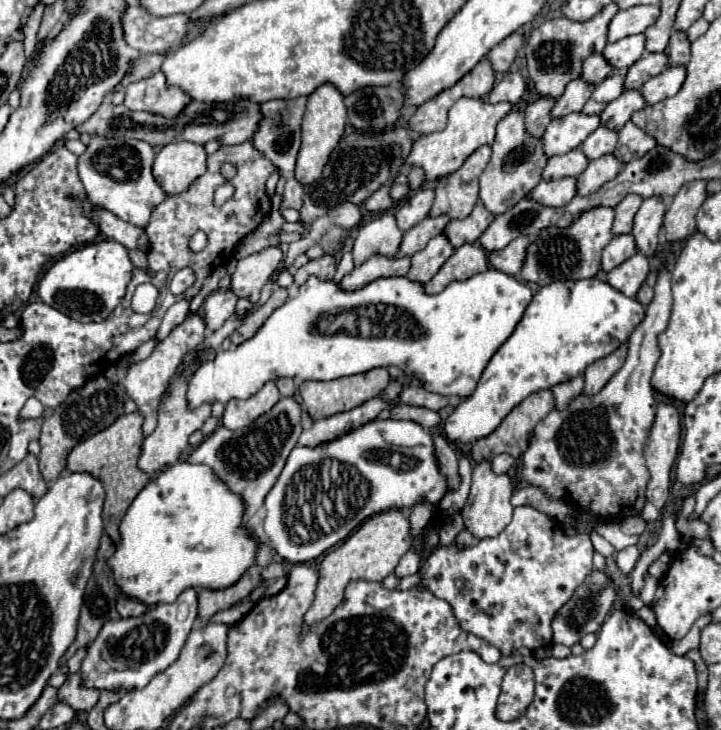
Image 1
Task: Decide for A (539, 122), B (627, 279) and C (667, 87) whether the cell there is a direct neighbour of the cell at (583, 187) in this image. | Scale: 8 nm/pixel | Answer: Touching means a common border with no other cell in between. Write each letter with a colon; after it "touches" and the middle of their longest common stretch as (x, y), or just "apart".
A: apart
B: apart
C: apart

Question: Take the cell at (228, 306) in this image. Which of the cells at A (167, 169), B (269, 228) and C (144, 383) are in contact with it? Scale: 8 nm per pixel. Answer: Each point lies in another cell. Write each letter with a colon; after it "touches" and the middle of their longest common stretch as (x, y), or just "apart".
A: apart
B: apart
C: touches (203, 321)

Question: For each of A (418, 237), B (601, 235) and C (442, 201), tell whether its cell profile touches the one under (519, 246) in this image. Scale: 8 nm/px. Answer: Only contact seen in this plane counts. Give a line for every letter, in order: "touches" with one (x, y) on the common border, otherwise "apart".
A: apart
B: touches (525, 257)
C: apart

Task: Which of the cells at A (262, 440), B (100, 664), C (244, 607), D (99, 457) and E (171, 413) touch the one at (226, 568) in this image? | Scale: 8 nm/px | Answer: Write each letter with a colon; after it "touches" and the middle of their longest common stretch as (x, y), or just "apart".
A: touches (221, 479)
B: touches (172, 601)
C: apart
D: touches (129, 506)
E: touches (169, 465)

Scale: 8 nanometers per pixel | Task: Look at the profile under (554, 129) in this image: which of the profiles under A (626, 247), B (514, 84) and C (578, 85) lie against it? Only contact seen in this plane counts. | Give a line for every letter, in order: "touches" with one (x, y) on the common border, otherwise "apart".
A: apart
B: apart
C: touches (567, 114)

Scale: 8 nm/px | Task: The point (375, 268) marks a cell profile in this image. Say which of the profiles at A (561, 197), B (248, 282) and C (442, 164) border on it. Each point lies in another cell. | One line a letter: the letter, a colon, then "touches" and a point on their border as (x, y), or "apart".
A: apart
B: apart
C: apart

